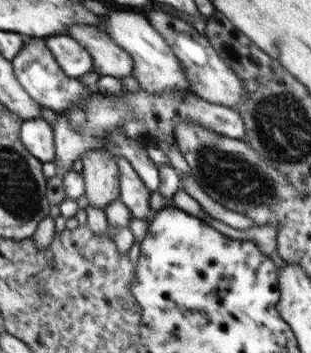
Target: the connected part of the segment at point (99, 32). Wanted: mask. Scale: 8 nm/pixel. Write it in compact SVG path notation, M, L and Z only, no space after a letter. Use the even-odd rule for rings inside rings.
M71 24L64 34L73 37L93 57L93 72L110 75L121 79L127 75L133 76L134 61L132 57L119 47L105 32L97 26Z

